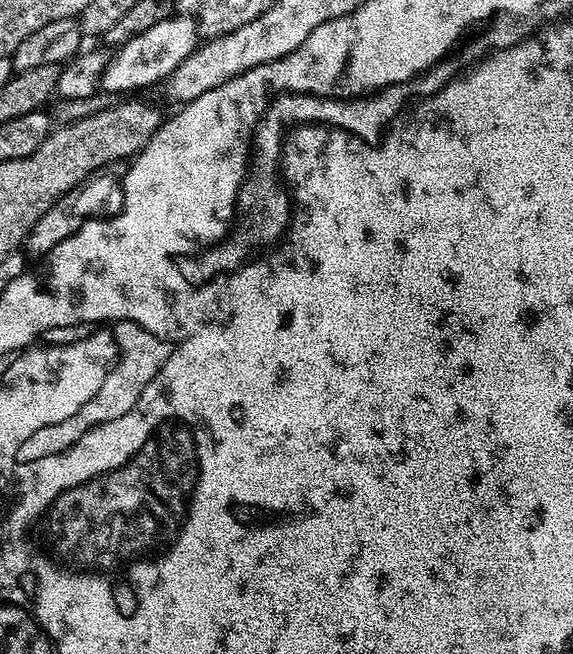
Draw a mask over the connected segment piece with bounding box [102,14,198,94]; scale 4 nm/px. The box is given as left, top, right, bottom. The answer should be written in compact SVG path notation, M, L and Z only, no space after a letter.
M183 14L169 15L167 20L158 22L154 26L150 26L150 30L142 30L142 34L138 34L134 38L130 38L125 44L119 45L115 49L114 55L109 59L106 70L104 71L104 79L102 81L103 91L108 92L124 92L120 94L132 94L135 88L148 88L151 84L167 81L172 71L190 55L198 46L198 33L196 30L196 22L191 16Z

